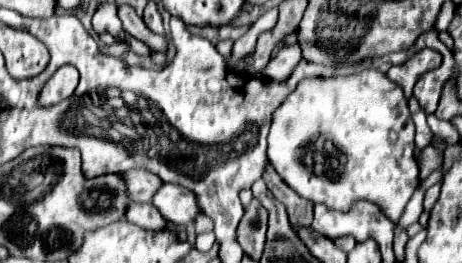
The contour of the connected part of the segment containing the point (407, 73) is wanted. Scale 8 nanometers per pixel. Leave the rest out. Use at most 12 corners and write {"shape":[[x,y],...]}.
{"shape":[[424,49],[388,75],[412,97],[412,87],[424,71],[438,67],[442,57]]}

